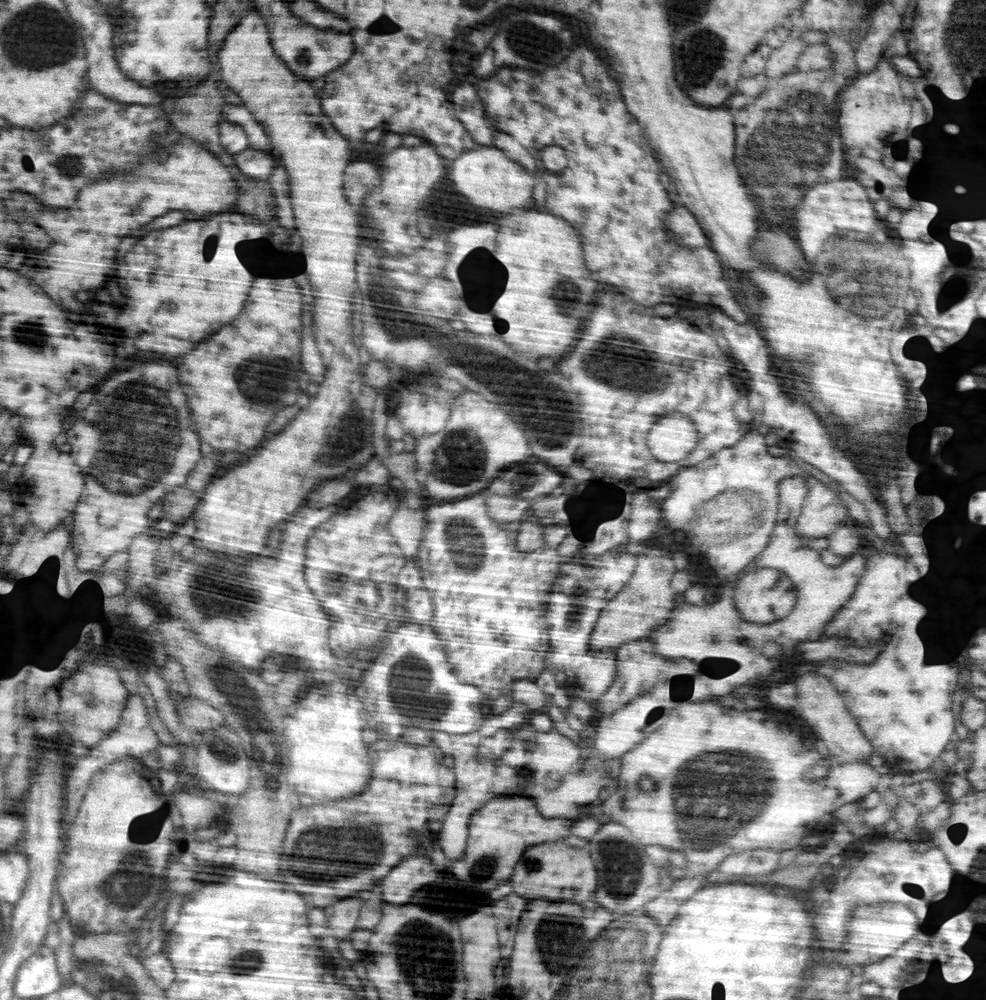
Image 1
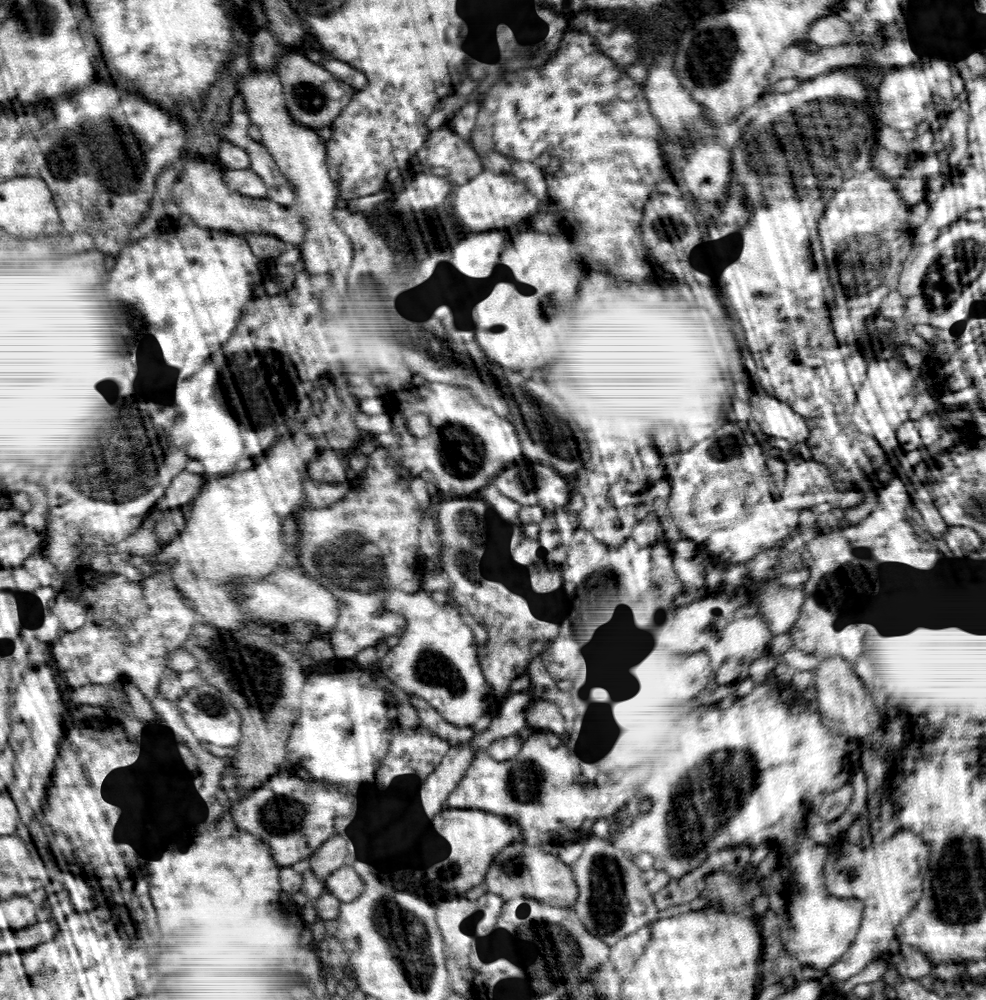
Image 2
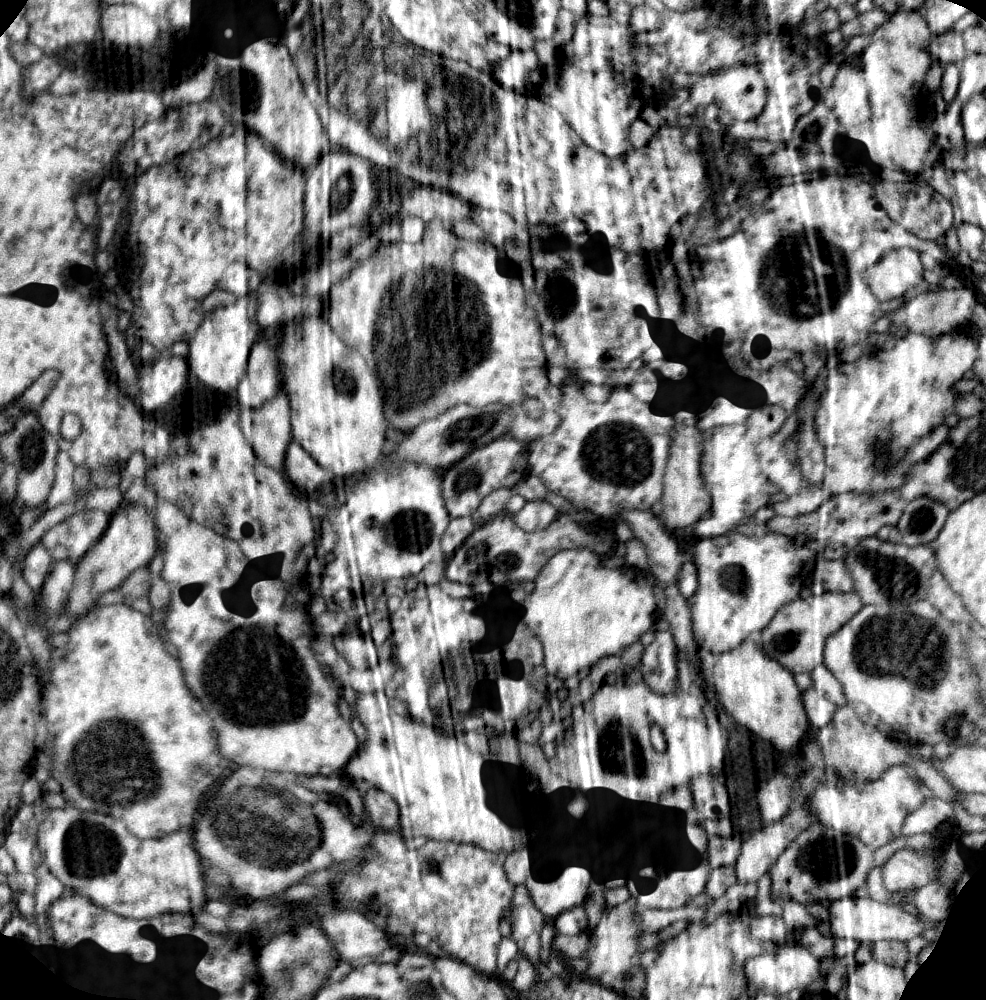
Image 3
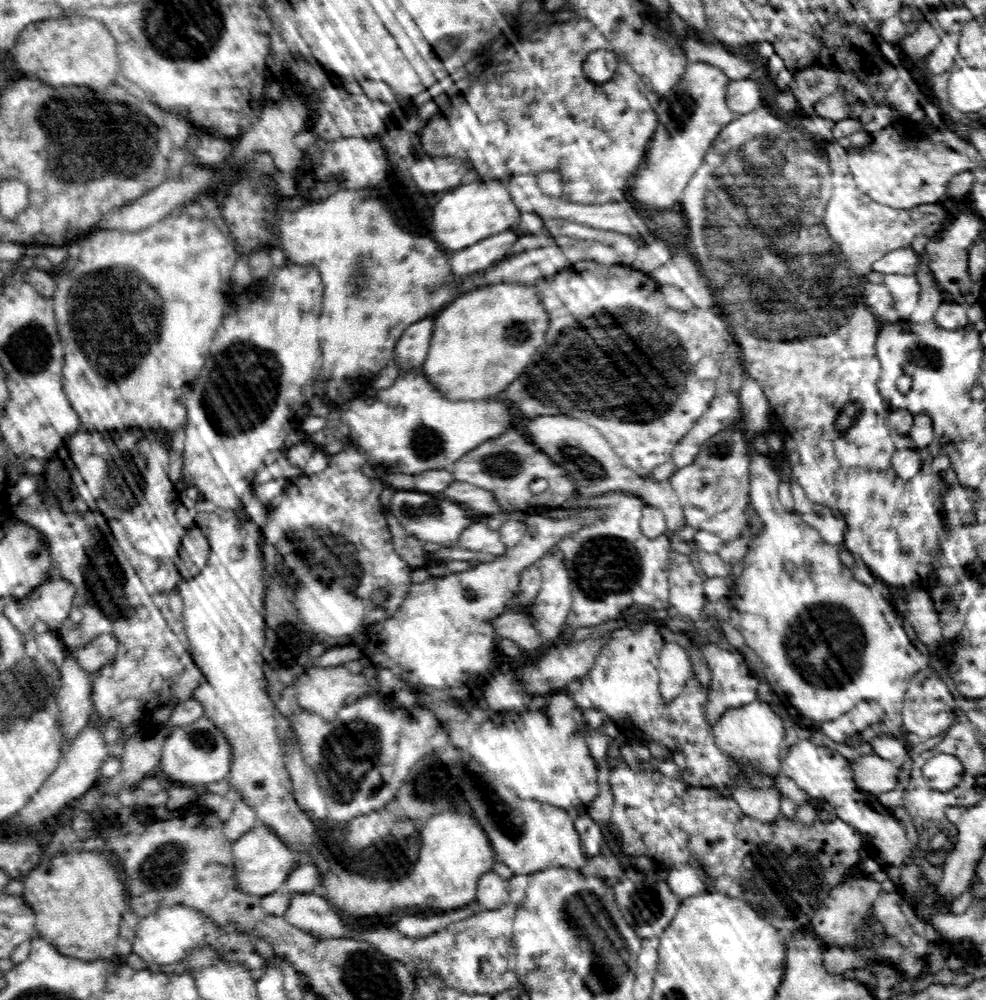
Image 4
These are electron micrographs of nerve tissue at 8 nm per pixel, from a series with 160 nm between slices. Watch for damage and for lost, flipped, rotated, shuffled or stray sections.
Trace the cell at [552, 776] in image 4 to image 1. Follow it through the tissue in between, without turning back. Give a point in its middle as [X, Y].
[561, 779]

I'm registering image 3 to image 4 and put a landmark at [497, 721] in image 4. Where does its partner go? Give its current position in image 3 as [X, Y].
[682, 605]

